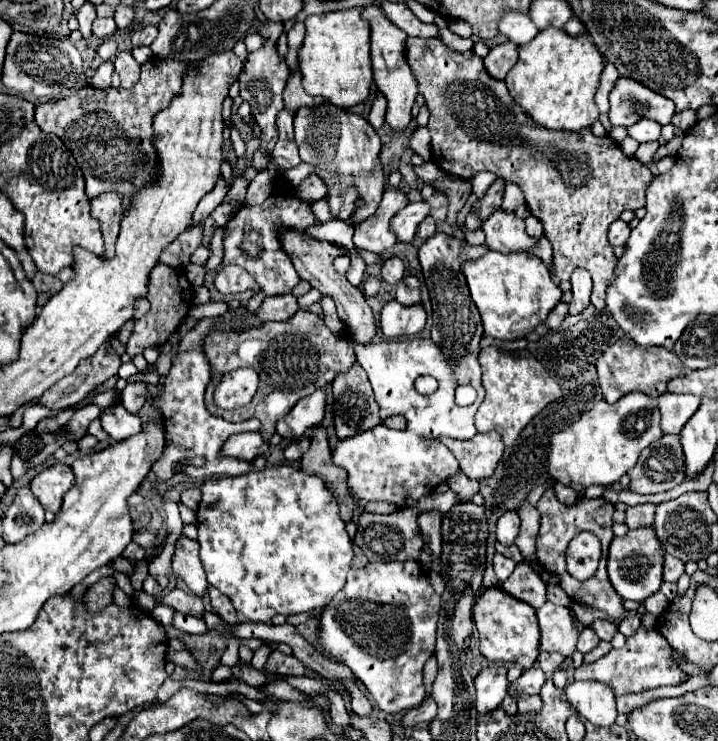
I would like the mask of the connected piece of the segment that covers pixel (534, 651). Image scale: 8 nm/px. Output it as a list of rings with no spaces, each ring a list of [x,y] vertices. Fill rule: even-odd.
[[[489,587],[473,607],[473,621],[479,631],[479,649],[489,661],[517,663],[521,669],[529,669],[535,663],[539,655],[539,627],[531,605],[511,597],[501,587]]]

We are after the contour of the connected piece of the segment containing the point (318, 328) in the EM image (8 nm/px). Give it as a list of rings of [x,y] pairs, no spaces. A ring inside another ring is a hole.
[[[299,309],[291,321],[265,323],[265,329],[211,333],[205,339],[205,353],[213,371],[205,393],[207,409],[219,409],[213,403],[213,393],[225,373],[239,367],[251,367],[259,373],[259,389],[253,401],[241,407],[241,413],[245,413],[245,417],[257,417],[261,421],[261,433],[267,439],[275,433],[275,423],[285,417],[301,397],[323,389],[335,375],[347,373],[357,361],[353,341],[347,335],[339,337],[331,333],[319,315],[305,309]]]

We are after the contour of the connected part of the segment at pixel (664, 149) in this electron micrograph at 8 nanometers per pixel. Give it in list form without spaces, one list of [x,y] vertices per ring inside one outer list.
[[[673,137],[667,145],[661,145],[657,149],[657,159],[659,157],[665,157],[665,155],[671,155],[671,157],[675,157],[677,155],[677,151],[679,151],[679,147],[681,147],[681,137]]]

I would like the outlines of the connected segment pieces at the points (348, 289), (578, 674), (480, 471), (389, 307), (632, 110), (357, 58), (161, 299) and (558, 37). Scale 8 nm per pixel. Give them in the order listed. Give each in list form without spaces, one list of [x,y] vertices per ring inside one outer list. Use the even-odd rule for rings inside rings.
[[[281,229],[279,231],[279,241],[281,241],[281,247],[283,251],[289,255],[289,259],[293,261],[299,277],[307,283],[311,283],[311,287],[315,287],[317,291],[321,291],[321,295],[325,297],[331,297],[337,305],[337,315],[339,319],[343,321],[349,337],[357,343],[371,343],[371,339],[375,337],[377,333],[377,323],[375,323],[375,317],[371,313],[371,307],[367,305],[367,301],[363,299],[363,293],[353,287],[345,275],[337,273],[335,267],[333,267],[333,261],[337,255],[341,255],[341,251],[327,243],[327,241],[317,241],[317,239],[311,239],[307,233],[301,233],[297,229]]]
[[[639,627],[635,635],[627,639],[623,649],[611,649],[599,661],[583,663],[575,669],[575,681],[599,681],[611,687],[615,695],[641,693],[641,691],[663,687],[663,685],[681,685],[687,679],[689,675],[677,667],[671,655],[671,647],[663,639],[663,635],[657,629],[645,629],[645,627]]]
[[[477,433],[469,441],[457,441],[449,437],[440,437],[441,443],[445,443],[455,459],[459,461],[459,469],[469,479],[485,479],[495,473],[497,463],[503,457],[505,445],[499,433]]]
[[[389,301],[381,311],[381,331],[391,337],[413,337],[425,327],[425,309],[423,305],[403,307],[399,301]]]
[[[619,77],[611,93],[611,111],[609,119],[613,125],[629,127],[639,119],[653,119],[661,125],[671,123],[675,115],[675,105],[659,93],[653,93],[645,85]]]
[[[345,9],[331,11],[321,15],[311,15],[305,19],[305,41],[299,49],[299,67],[303,73],[303,87],[311,95],[321,95],[331,103],[351,109],[357,103],[369,97],[373,87],[373,71],[371,71],[371,27],[361,17],[361,9]]]
[[[159,263],[151,271],[151,285],[149,285],[147,299],[151,303],[151,309],[141,319],[135,319],[135,329],[133,329],[133,335],[129,337],[129,343],[127,343],[129,357],[143,353],[147,347],[161,347],[167,343],[171,333],[177,329],[181,319],[191,309],[191,283],[187,281],[187,277],[179,269],[169,267],[165,263]]]
[[[545,29],[537,33],[535,41],[519,47],[519,61],[507,73],[505,83],[515,101],[535,117],[537,125],[581,131],[599,119],[595,91],[603,67],[603,55],[587,35],[571,37],[563,29]]]

